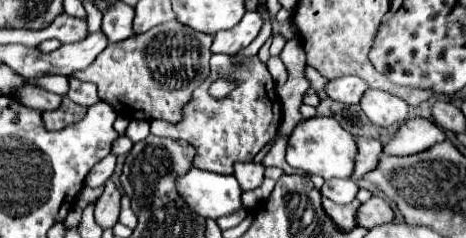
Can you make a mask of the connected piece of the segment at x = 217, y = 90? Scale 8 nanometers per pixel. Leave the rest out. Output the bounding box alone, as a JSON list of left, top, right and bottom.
[208,76,236,98]

